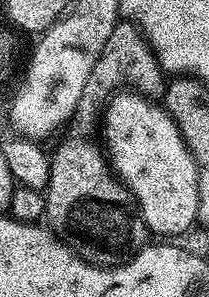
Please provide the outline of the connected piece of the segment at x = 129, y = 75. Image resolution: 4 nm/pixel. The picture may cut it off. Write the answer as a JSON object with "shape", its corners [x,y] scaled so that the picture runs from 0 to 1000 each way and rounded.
{"shape":[[[565,71],[550,98],[531,98],[531,125],[512,125],[493,148],[493,178],[474,178],[474,205],[455,205],[435,259],[416,259],[416,286],[397,286],[359,428],[273,502],[249,505],[234,616],[206,646],[211,747],[378,869],[450,886],[459,899],[555,899],[632,872],[718,815],[722,781],[656,704],[636,653],[545,593],[488,485],[440,468],[445,424],[459,414],[469,424],[493,357],[565,300],[732,293],[727,316],[770,327],[785,323],[794,276],[799,246],[670,91],[651,77]]]}

